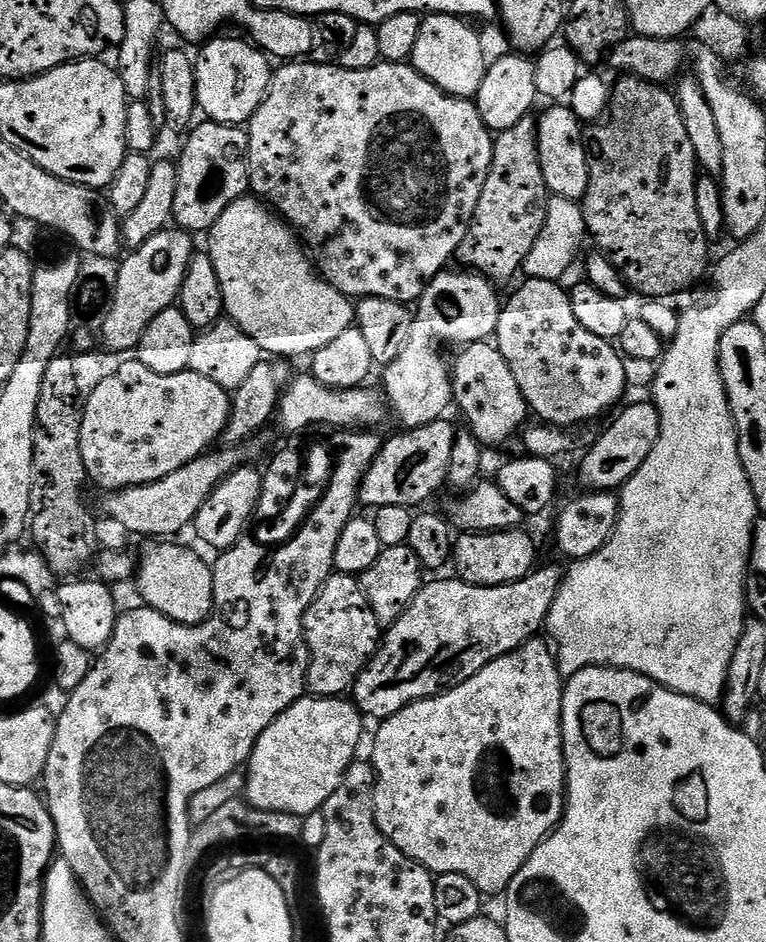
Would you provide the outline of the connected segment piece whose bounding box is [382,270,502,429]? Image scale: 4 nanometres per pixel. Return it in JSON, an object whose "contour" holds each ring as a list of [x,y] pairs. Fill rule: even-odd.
{"contour":[[[466,270],[460,271],[461,273],[452,271],[440,272],[428,283],[426,290],[423,291],[416,302],[418,308],[415,307],[409,338],[402,354],[383,369],[383,393],[386,395],[391,411],[393,408],[397,418],[404,423],[401,425],[405,429],[421,428],[430,422],[443,419],[447,415],[446,410],[451,409],[453,405],[451,367],[447,358],[445,360],[440,354],[441,344],[454,344],[454,347],[461,348],[468,344],[483,343],[491,339],[496,333],[502,300],[499,300],[496,294],[495,285],[479,273]]]}

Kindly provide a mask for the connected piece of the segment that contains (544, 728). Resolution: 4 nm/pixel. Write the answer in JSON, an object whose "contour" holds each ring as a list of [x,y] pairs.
{"contour":[[[533,638],[521,648],[506,654],[497,660],[491,660],[474,678],[448,689],[440,696],[431,696],[425,700],[406,706],[388,720],[379,721],[376,741],[372,744],[370,763],[376,770],[376,821],[382,834],[402,854],[414,862],[428,868],[436,876],[442,874],[462,874],[478,886],[485,897],[491,898],[499,892],[509,891],[512,880],[522,870],[522,866],[534,854],[534,850],[549,834],[556,831],[564,817],[568,771],[564,765],[564,735],[562,734],[562,702],[564,701],[565,681],[560,675],[560,665],[556,663],[553,649]]]}

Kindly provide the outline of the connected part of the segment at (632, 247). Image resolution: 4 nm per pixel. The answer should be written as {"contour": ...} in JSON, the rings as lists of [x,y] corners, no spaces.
{"contour":[[[621,75],[617,84],[613,83],[610,88],[610,99],[606,109],[606,119],[596,122],[587,129],[586,147],[588,150],[588,165],[590,166],[590,186],[586,190],[582,201],[584,221],[588,227],[588,236],[596,239],[595,247],[603,252],[608,261],[623,274],[627,287],[636,292],[641,292],[644,298],[673,298],[679,292],[692,288],[704,276],[704,271],[709,271],[708,247],[710,241],[702,230],[702,222],[698,219],[698,202],[694,202],[696,182],[698,179],[698,165],[694,146],[690,143],[690,134],[686,134],[686,122],[682,122],[680,107],[675,95],[667,87],[651,84],[645,80],[639,80],[637,76]]]}

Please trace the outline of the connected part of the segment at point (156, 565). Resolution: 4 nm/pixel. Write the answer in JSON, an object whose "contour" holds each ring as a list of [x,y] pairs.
{"contour":[[[152,542],[138,556],[138,571],[134,584],[140,587],[145,605],[158,610],[166,618],[179,624],[201,624],[212,614],[214,578],[212,564],[204,561],[196,552],[176,544],[180,542]]]}

